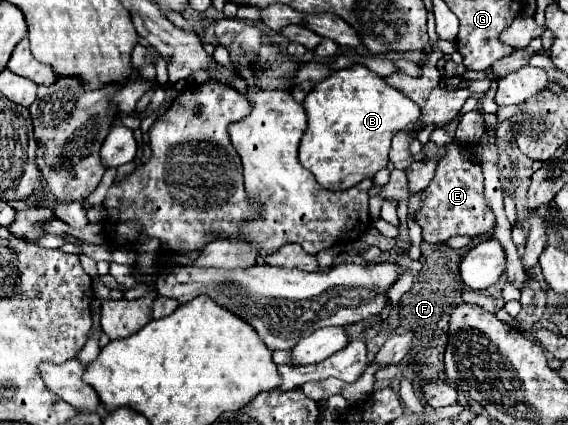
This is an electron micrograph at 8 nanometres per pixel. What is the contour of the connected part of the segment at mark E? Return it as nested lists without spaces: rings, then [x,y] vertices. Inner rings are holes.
[[[432,140],[422,146],[424,160],[436,160],[436,174],[426,190],[418,192],[422,206],[418,208],[414,220],[422,228],[422,238],[430,244],[446,242],[454,236],[480,236],[494,228],[494,214],[484,200],[484,178],[478,162],[468,160],[464,154],[470,150],[468,144],[450,142],[444,148],[438,148]],[[444,152],[440,158],[438,154]]]

